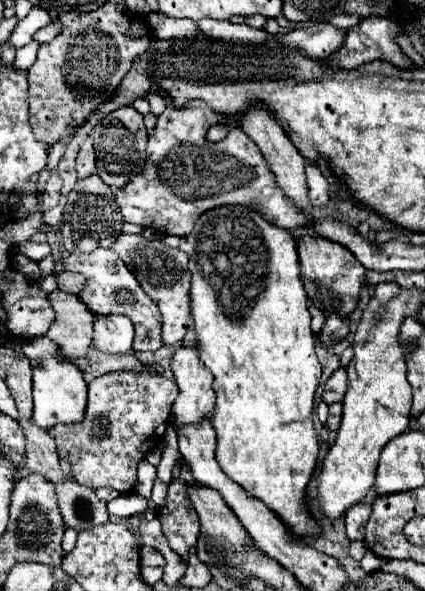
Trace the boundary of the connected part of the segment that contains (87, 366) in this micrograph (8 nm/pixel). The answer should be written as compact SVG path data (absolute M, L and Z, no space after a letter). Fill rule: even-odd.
M94 345L88 347L84 357L68 359L68 361L74 363L84 373L84 377L88 381L98 377L98 375L104 375L108 371L118 371L118 369L141 371L144 368L144 365L134 357L134 353L126 353L126 355L114 357L110 353L98 351Z

